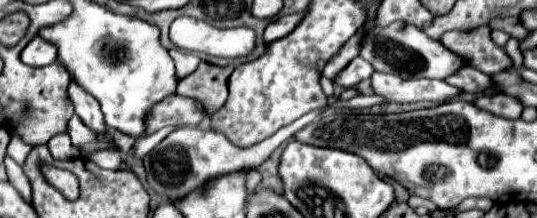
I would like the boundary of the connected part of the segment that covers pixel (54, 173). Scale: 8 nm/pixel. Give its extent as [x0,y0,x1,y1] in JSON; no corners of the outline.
[41,165,79,201]

